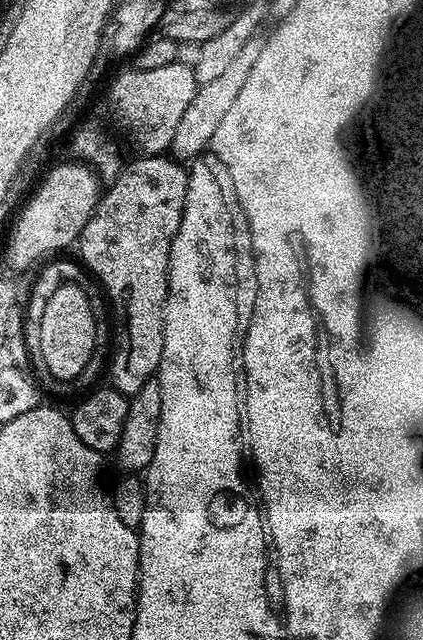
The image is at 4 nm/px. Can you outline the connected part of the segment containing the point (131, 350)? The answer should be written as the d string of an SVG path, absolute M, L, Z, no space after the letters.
M159 154L156 156L142 156L138 158L135 164L127 163L119 172L118 177L109 181L110 188L101 193L98 204L94 208L94 213L88 218L88 222L84 226L81 236L76 241L76 248L82 251L81 263L95 276L96 279L102 283L102 288L106 291L106 296L110 299L110 312L114 315L114 353L110 356L110 380L117 392L124 394L128 398L135 396L140 390L140 386L144 386L144 382L155 379L158 367L160 366L160 358L164 350L164 310L166 309L166 275L170 269L170 247L174 241L176 230L182 221L182 211L184 210L184 198L186 197L186 182L188 179L188 172L179 161L171 158L166 154Z

